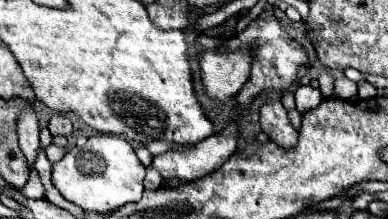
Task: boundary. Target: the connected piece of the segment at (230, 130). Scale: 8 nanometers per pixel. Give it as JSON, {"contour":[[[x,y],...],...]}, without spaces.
{"contour":[[[233,115],[229,125],[221,133],[195,143],[193,149],[185,153],[167,151],[163,155],[157,155],[153,165],[165,181],[167,179],[181,179],[181,181],[201,179],[217,171],[237,151],[235,147],[237,137],[239,137],[239,131]]]}

